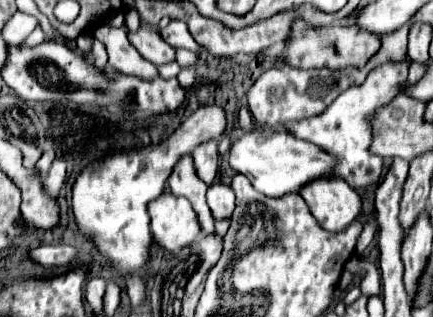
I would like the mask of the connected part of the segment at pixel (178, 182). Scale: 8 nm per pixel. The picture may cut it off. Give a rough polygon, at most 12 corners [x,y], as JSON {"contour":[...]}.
{"contour":[[183,155],[169,177],[173,195],[191,201],[201,229],[211,233],[215,219],[205,203],[207,185]]}

